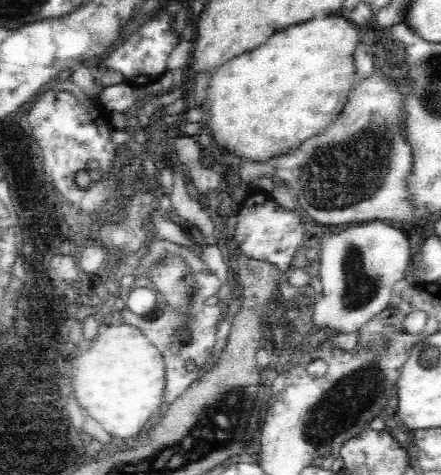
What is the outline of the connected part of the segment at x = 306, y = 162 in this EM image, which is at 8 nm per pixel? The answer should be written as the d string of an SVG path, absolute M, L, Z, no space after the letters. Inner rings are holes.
M382 71L374 72L371 76L354 85L354 93L350 93L345 104L345 110L334 125L328 125L324 135L309 137L298 147L292 147L286 151L286 155L274 157L270 161L246 161L242 160L237 174L240 181L252 183L256 179L278 177L282 183L286 183L296 195L296 207L318 225L346 225L358 224L370 221L388 221L396 224L409 223L413 218L412 206L408 202L406 192L406 177L412 171L412 149L408 148L404 140L404 132L398 125L400 117L400 101L397 91L389 85L389 81L383 81Z

